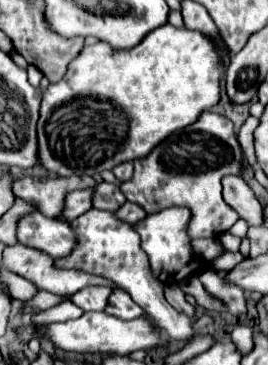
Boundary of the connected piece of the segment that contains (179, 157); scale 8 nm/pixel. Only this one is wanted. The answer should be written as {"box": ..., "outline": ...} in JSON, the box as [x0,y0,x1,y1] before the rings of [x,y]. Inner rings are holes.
{"box":[120,112,246,238],"outline":[[[202,112],[200,118],[184,130],[174,132],[158,144],[146,158],[134,162],[134,176],[120,184],[126,200],[140,204],[146,212],[156,212],[168,206],[188,206],[192,210],[190,236],[218,238],[238,220],[236,210],[222,196],[224,176],[242,176],[246,170],[246,154],[236,142],[234,126],[226,116]]]}

